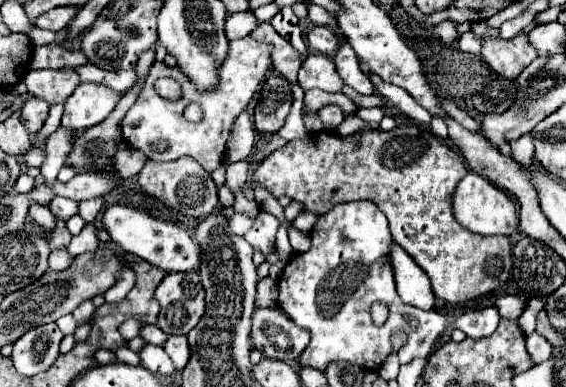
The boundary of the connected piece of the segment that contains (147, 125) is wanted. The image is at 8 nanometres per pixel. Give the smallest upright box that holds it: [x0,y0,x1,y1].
[121,36,271,172]

